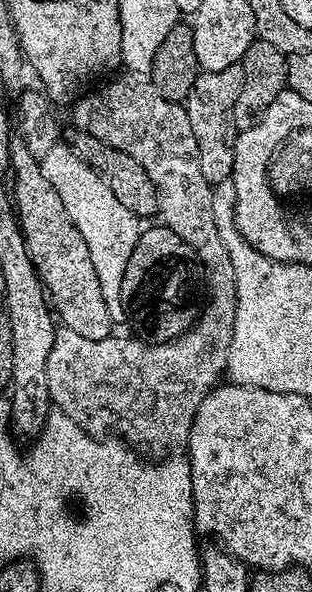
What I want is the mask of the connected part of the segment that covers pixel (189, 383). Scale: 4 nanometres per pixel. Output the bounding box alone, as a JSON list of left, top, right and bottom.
[48,71,236,451]

